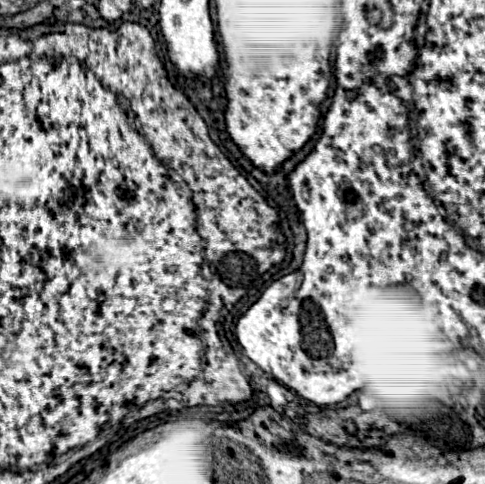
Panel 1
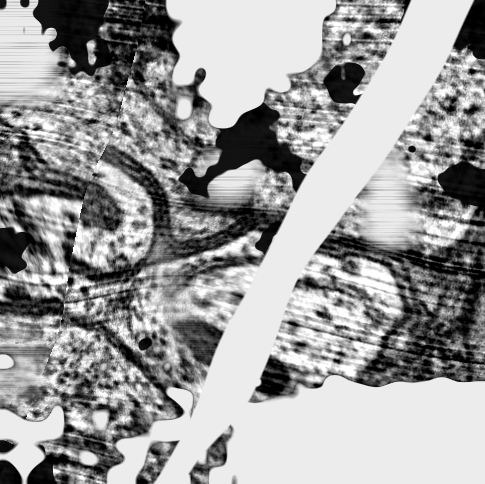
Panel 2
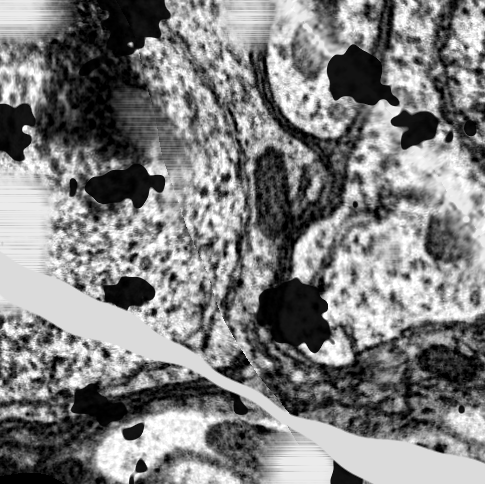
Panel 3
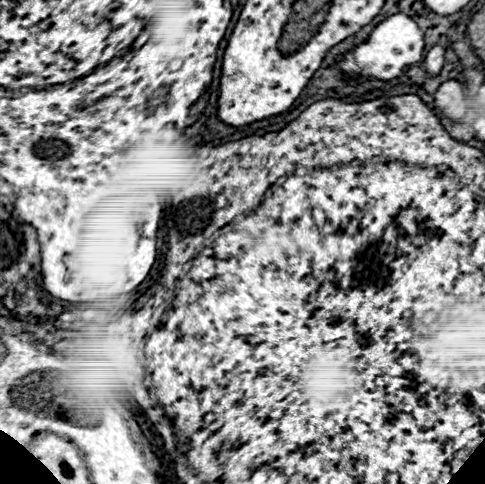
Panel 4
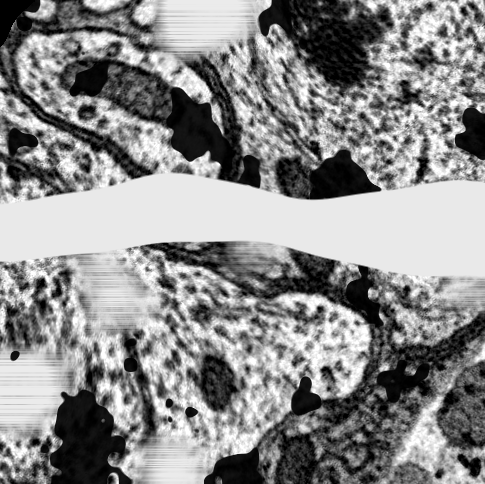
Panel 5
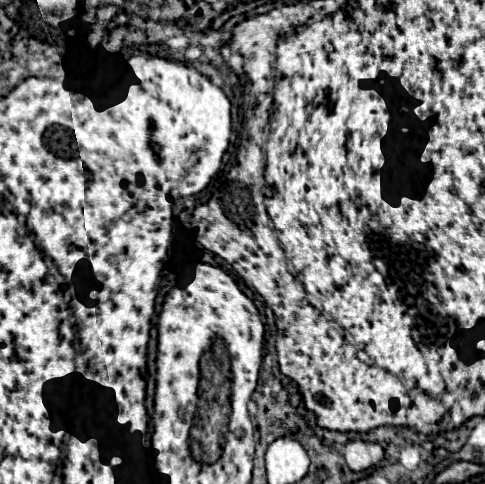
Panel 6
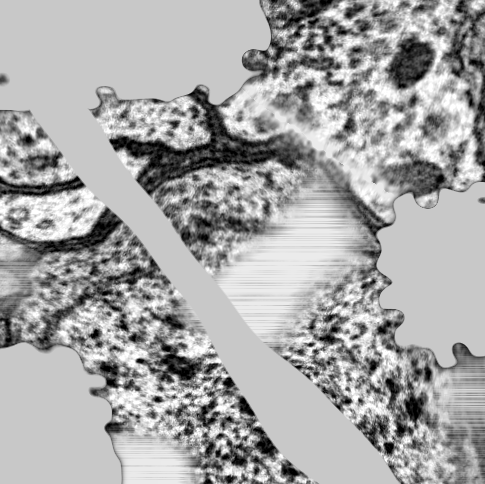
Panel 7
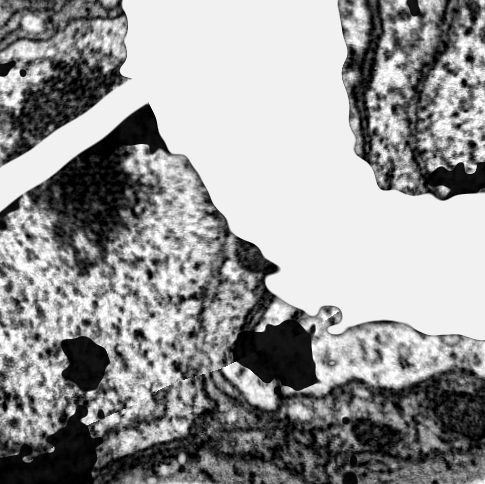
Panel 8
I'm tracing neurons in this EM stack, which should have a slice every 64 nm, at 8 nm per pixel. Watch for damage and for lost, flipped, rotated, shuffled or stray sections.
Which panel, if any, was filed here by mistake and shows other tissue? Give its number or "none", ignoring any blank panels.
none

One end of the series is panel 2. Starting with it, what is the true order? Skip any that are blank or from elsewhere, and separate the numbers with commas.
2, 8, 3, 5, 6, 4, 1, 7

